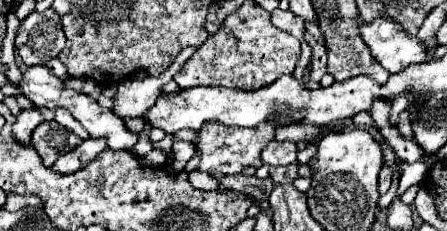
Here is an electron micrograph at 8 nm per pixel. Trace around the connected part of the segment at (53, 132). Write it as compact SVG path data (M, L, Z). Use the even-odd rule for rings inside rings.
M44 122L32 134L32 146L38 150L38 154L42 156L44 164L48 168L54 166L54 162L56 162L58 156L74 150L82 142L84 140L80 136L76 136L68 128L60 126L58 122Z

